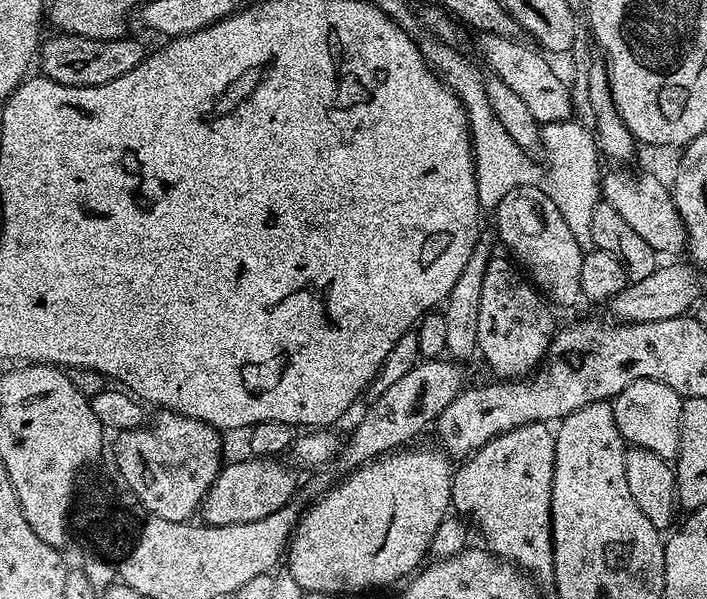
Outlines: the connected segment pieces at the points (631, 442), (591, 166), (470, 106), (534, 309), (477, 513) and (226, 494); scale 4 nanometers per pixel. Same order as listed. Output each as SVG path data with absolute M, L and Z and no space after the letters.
M657 380L630 382L630 386L626 386L626 390L622 390L611 401L614 422L618 422L618 430L625 445L645 448L669 462L675 461L676 452L680 448L683 405L684 400L677 392L670 390L666 382Z
M569 118L541 125L540 138L542 154L547 160L545 192L563 214L563 221L578 248L583 252L595 251L597 247L591 233L591 219L594 207L601 203L603 193L603 171L600 168L602 154L595 133L578 120Z
M427 38L419 41L420 53L424 60L432 67L433 72L439 76L444 85L452 91L463 103L464 108L470 113L470 131L472 134L472 154L476 161L476 185L478 186L478 198L480 207L484 210L494 210L510 190L530 186L528 180L532 180L532 168L528 168L528 162L532 156L524 160L527 152L520 156L522 149L507 134L494 110L491 109L490 99L487 98L485 73L480 73L462 53L458 47L451 43L444 43L437 38Z
M496 254L486 266L486 278L482 278L476 343L479 359L488 363L493 377L502 380L524 378L535 372L548 355L552 338L558 331L549 301L529 283L525 273L511 259L508 260Z
M547 423L523 424L486 442L486 446L469 456L452 474L455 515L473 525L476 523L484 539L481 540L483 547L507 560L533 581L551 581L554 570L552 487L555 449L556 433Z
M263 456L247 459L225 463L221 467L218 478L214 478L210 490L206 490L206 498L200 503L199 515L203 523L234 526L242 522L258 522L258 518L266 518L274 514L274 510L282 510L282 506L290 503L296 495L298 479L283 464L283 459Z

